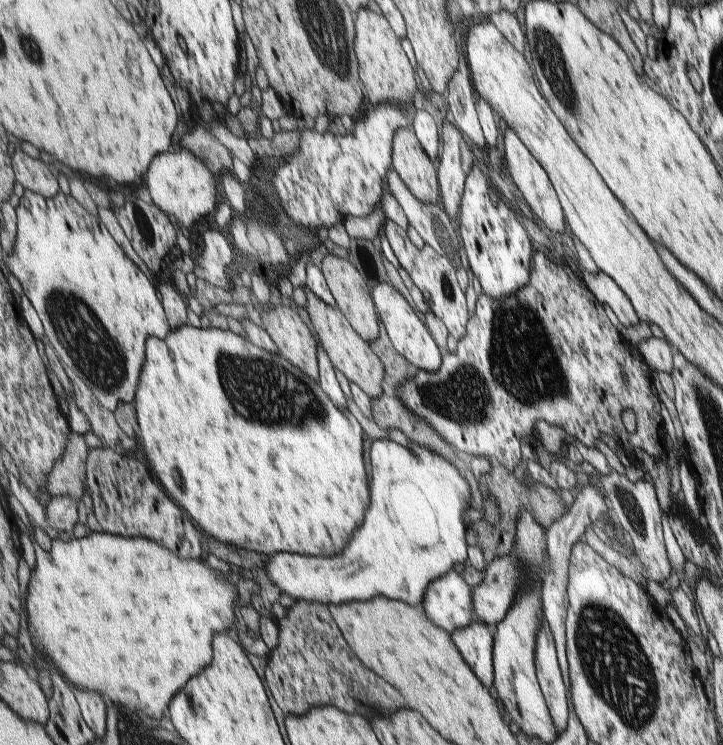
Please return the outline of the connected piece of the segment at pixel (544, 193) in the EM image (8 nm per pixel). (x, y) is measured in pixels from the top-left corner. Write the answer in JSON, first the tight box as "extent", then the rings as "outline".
{"extent":[503,128,566,235],"outline":[[[510,128],[505,130],[503,166],[510,173],[514,184],[520,190],[522,198],[526,200],[532,212],[542,221],[544,229],[546,231],[558,232],[561,235],[566,231],[564,212],[548,175],[544,172],[542,166],[538,164],[538,160],[528,152],[528,148],[522,144],[518,136]]]}

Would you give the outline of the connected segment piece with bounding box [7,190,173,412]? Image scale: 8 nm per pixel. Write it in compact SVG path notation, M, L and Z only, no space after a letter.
M26 190L25 195L21 198L21 203L16 209L18 214L18 234L17 240L14 245L14 252L8 256L7 266L11 270L12 277L19 280L19 287L25 292L25 294L34 302L34 306L38 308L44 324L46 324L46 330L48 330L48 338L52 340L52 344L56 346L60 358L64 360L64 364L68 364L72 370L76 370L84 382L92 388L94 394L100 399L100 402L105 407L108 407L112 412L118 412L121 406L125 402L136 402L138 398L138 390L142 386L142 374L146 372L146 362L149 361L148 345L150 338L158 337L162 340L168 340L170 333L173 332L172 326L170 326L170 320L168 320L168 314L164 310L164 302L160 298L158 288L153 280L148 278L148 274L126 254L126 249L118 242L117 237L113 234L113 231L106 226L105 222L102 222L101 218L94 216L90 210L86 210L74 195L64 194L61 192L56 198L46 198L42 194L38 194L33 190Z

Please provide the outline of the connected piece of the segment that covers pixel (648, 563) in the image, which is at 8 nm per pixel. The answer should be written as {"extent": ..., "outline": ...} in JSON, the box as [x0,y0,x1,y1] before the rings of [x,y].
{"extent":[597,469,672,583],"outline":[[[614,469],[608,476],[600,475],[597,483],[604,488],[603,496],[608,500],[609,515],[613,515],[623,530],[630,534],[634,544],[633,556],[645,577],[657,583],[667,580],[672,570],[664,540],[661,506],[653,483],[645,478],[631,482],[624,473],[619,474]]]}

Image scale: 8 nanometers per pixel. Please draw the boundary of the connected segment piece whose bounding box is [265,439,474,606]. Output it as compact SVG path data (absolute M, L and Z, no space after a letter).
M391 439L372 442L370 450L373 479L373 493L370 494L370 508L362 526L350 538L350 546L338 556L304 556L303 554L278 554L268 566L266 574L272 584L296 601L320 600L336 606L349 602L368 602L377 596L385 596L400 602L418 606L433 581L445 577L456 562L466 560L466 541L469 532L462 520L464 510L474 509L473 490L463 472L449 459L422 445L418 452L410 452Z

